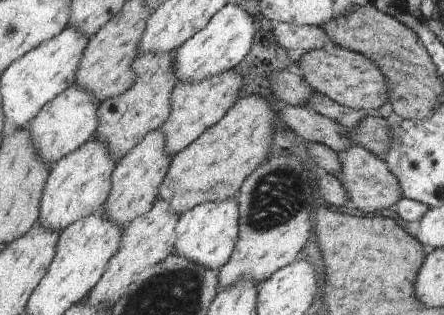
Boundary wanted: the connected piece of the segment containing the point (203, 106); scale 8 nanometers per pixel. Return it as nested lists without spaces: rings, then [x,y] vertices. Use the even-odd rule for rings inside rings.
[[[232,68],[206,81],[178,81],[172,92],[172,115],[162,125],[164,135],[168,137],[168,153],[175,156],[179,151],[190,147],[194,141],[200,139],[208,129],[218,125],[228,115],[232,107],[239,102],[240,89],[248,81],[247,75],[236,73]]]

